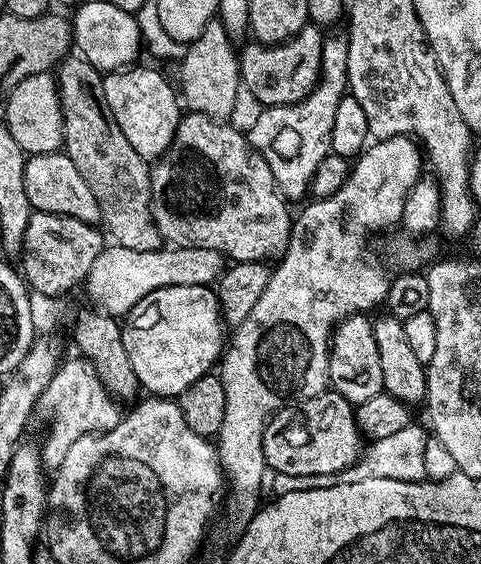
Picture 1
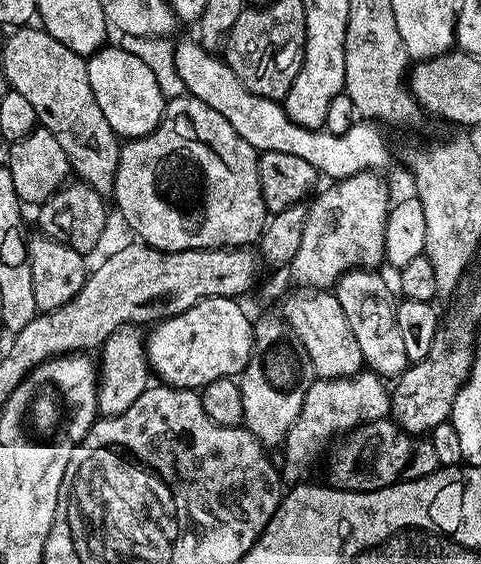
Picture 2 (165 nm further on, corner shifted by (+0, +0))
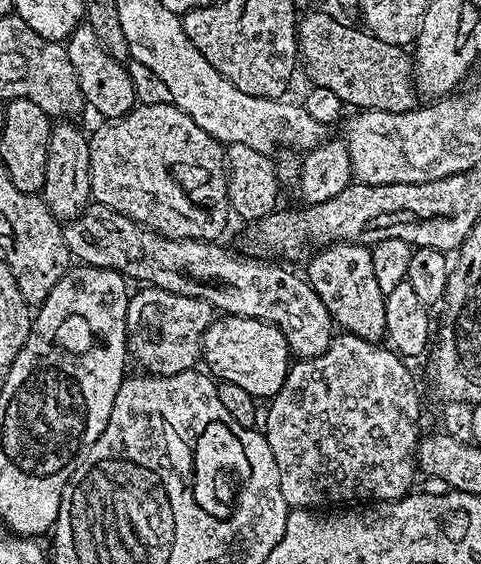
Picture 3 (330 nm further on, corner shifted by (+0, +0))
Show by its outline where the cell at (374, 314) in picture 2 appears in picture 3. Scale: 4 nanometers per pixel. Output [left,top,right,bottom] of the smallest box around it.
[306,244,387,342]

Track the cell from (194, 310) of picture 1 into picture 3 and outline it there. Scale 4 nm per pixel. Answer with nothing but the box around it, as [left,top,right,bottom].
[202,314,290,398]

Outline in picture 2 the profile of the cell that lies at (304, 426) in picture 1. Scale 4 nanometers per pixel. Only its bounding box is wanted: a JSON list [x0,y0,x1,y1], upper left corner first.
[327,419,414,492]

